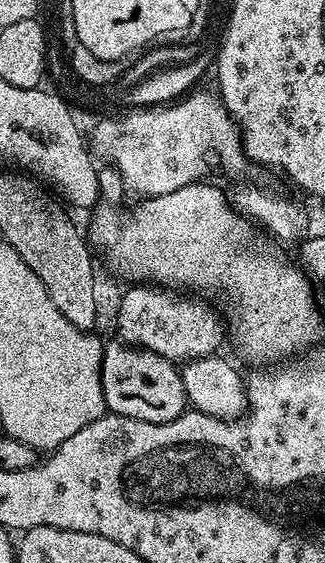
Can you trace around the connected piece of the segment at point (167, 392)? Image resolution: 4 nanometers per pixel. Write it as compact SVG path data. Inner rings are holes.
M122 340L108 341L103 348L103 395L108 411L112 414L124 414L133 420L145 420L149 424L165 424L177 420L189 403L180 367L167 358L137 346L129 346Z

